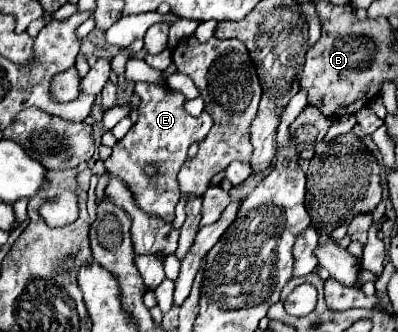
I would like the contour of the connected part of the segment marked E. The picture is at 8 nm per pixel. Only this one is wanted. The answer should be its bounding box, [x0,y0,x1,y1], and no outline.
[105,82,213,222]

